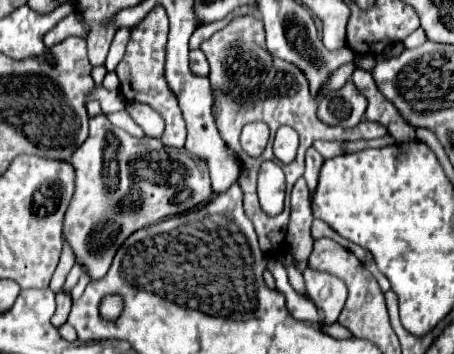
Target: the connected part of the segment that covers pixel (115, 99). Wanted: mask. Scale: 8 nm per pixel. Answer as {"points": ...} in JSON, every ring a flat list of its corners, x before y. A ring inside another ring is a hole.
{"points":[[94,86,92,92,88,92,88,96,86,96,86,102,90,102,90,100,100,102,104,114,124,110,124,106,126,106,126,100,118,90,106,90,104,86]]}

